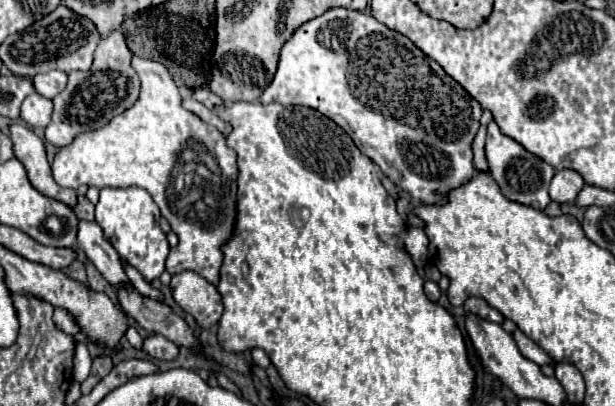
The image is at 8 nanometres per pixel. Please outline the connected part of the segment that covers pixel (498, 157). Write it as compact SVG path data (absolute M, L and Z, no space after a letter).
M495 122L489 124L485 152L487 152L489 170L491 170L493 178L495 178L495 182L499 184L499 188L501 188L505 198L509 198L513 202L519 202L519 204L527 204L527 206L539 208L539 210L543 210L551 202L551 198L549 198L549 184L551 184L553 168L547 162L543 162L541 158L537 158L535 154L527 152L513 138L501 134L501 130L499 130L499 126Z

